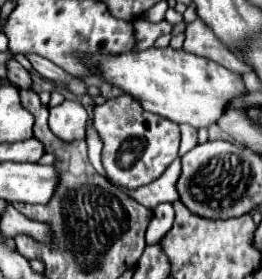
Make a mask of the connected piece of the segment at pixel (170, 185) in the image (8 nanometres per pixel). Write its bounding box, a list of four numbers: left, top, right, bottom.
[120,157,180,209]

